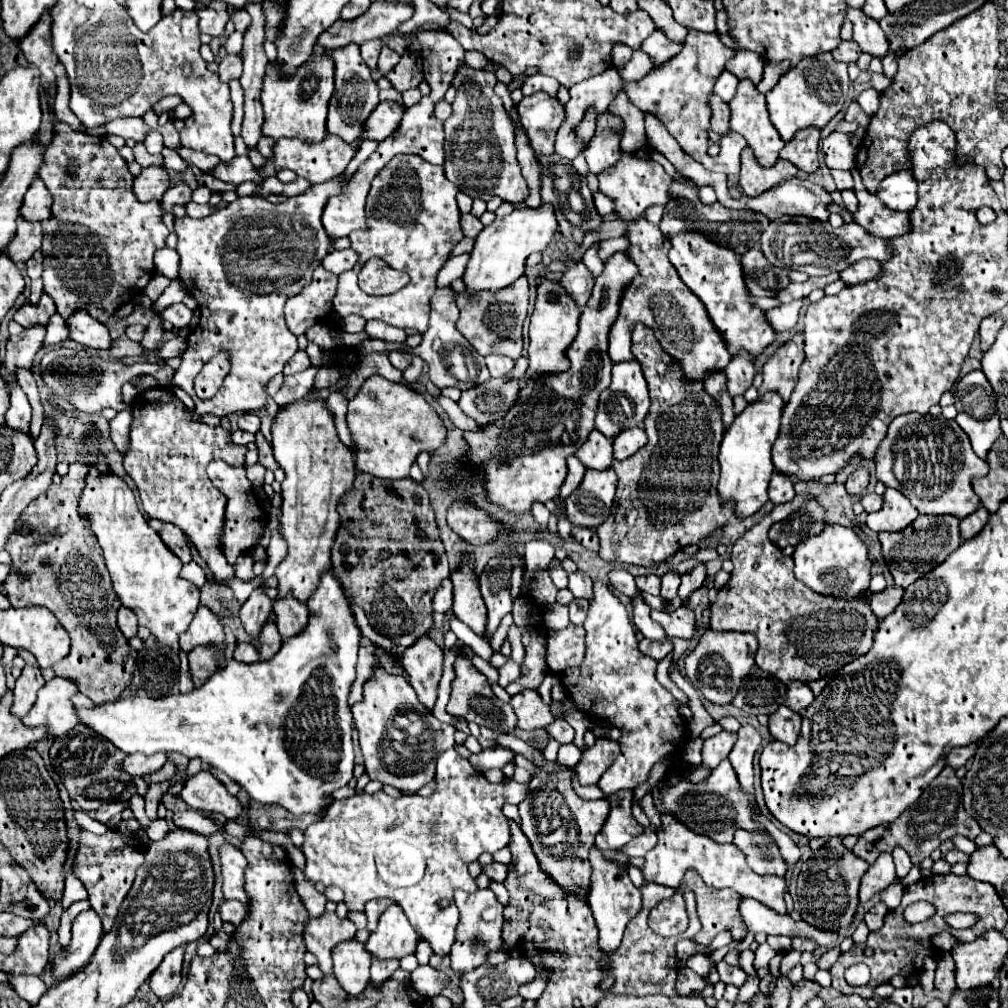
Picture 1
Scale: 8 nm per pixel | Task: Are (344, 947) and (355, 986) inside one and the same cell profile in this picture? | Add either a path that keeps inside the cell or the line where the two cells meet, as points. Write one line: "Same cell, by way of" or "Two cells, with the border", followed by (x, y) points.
Same cell, by way of (350, 968)

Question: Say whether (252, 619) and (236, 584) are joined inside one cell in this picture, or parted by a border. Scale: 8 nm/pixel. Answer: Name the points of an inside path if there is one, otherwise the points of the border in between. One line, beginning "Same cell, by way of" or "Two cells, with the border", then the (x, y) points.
Two cells, with the border (242, 604), (251, 596), (251, 593), (258, 587), (258, 584), (261, 583)

